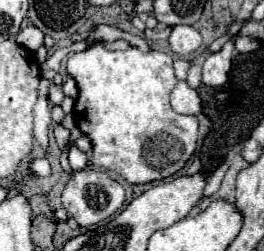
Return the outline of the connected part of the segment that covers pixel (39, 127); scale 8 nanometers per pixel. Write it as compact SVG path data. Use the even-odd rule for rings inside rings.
M41 79L39 83L39 99L35 103L35 129L33 135L37 143L47 149L47 133L49 133L49 123L51 123L51 113L49 113L49 101L47 101L47 87L51 85L49 79Z

